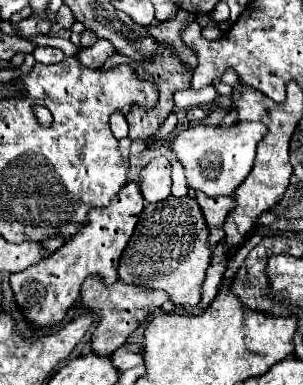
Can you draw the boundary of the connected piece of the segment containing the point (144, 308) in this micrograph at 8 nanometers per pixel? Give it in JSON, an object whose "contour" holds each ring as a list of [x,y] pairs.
{"contour":[[[90,277],[86,279],[86,283],[80,289],[80,305],[94,313],[98,317],[98,327],[92,333],[92,353],[96,355],[112,355],[118,347],[122,347],[126,343],[126,339],[140,327],[140,323],[154,315],[154,311],[160,309],[160,305],[168,301],[168,295],[164,291],[150,291],[144,287],[134,287],[134,285],[126,285],[122,281],[106,287],[102,283],[100,277]]]}

